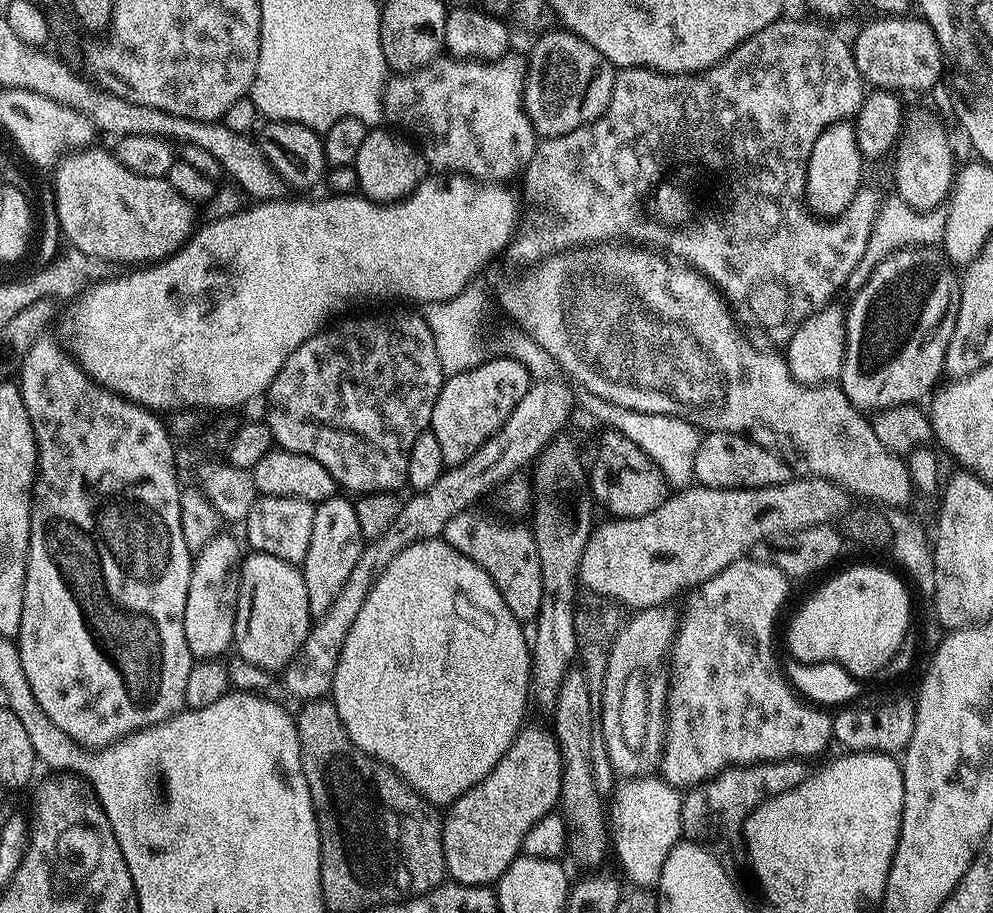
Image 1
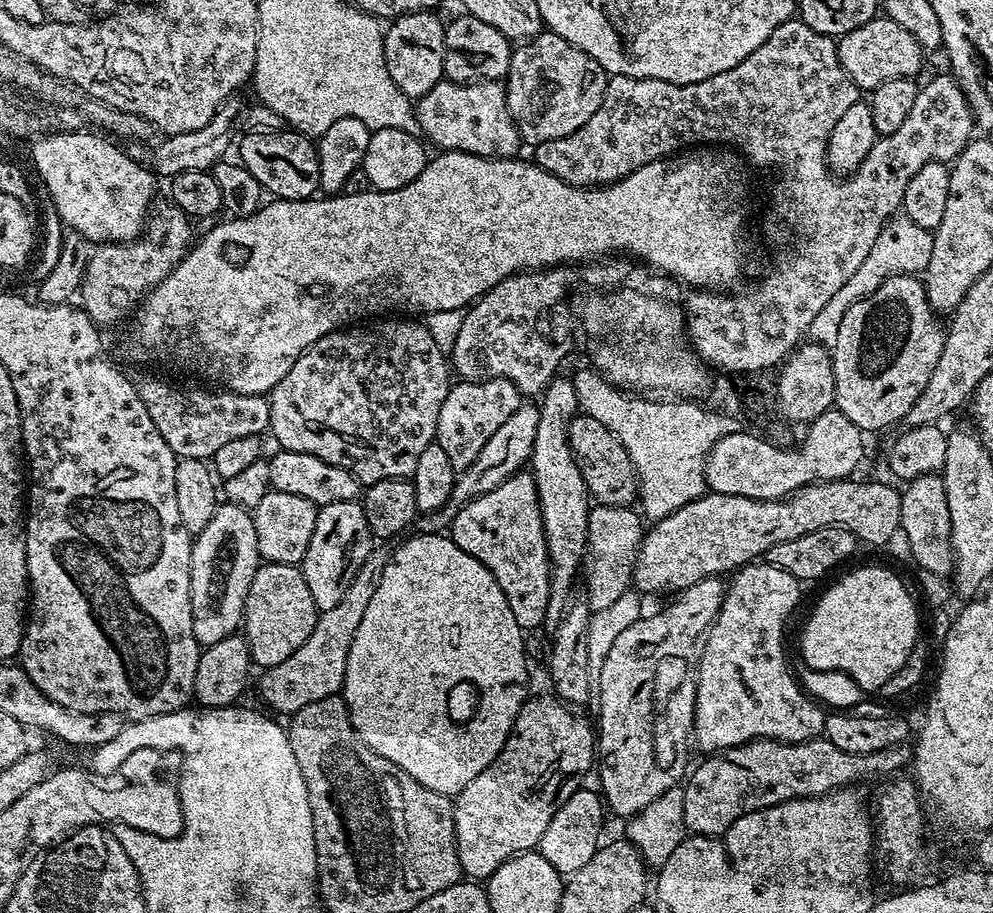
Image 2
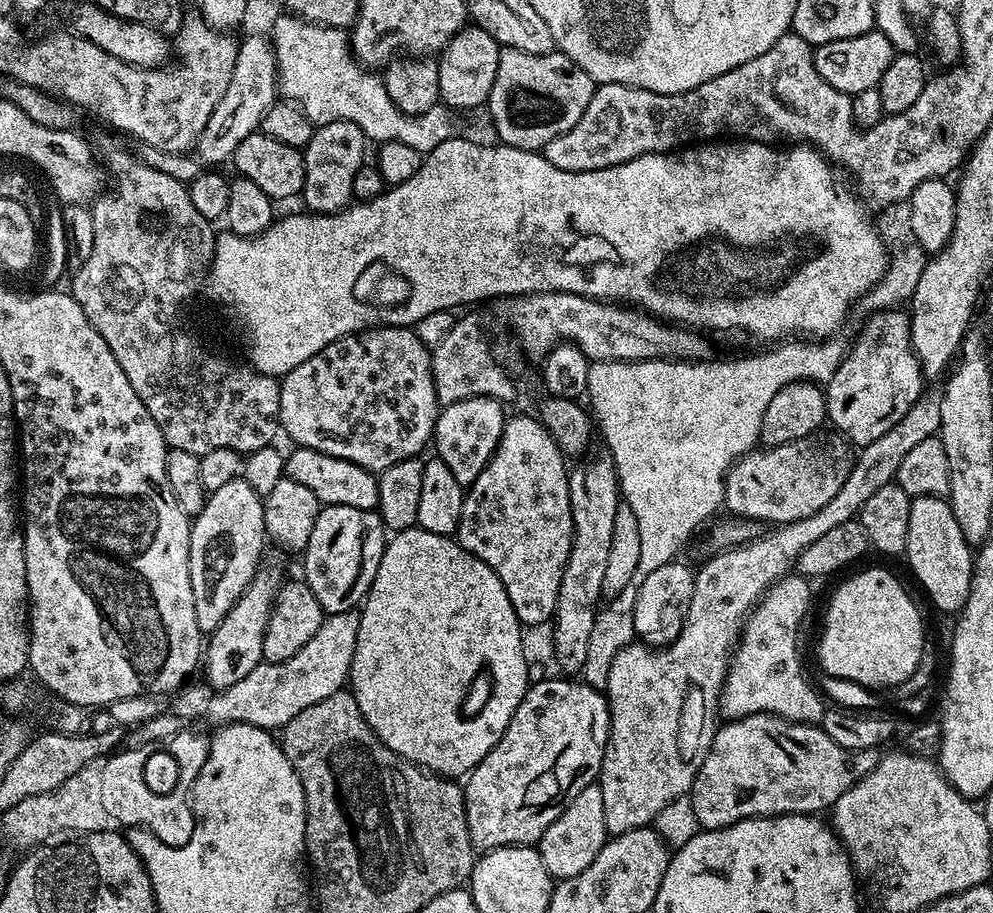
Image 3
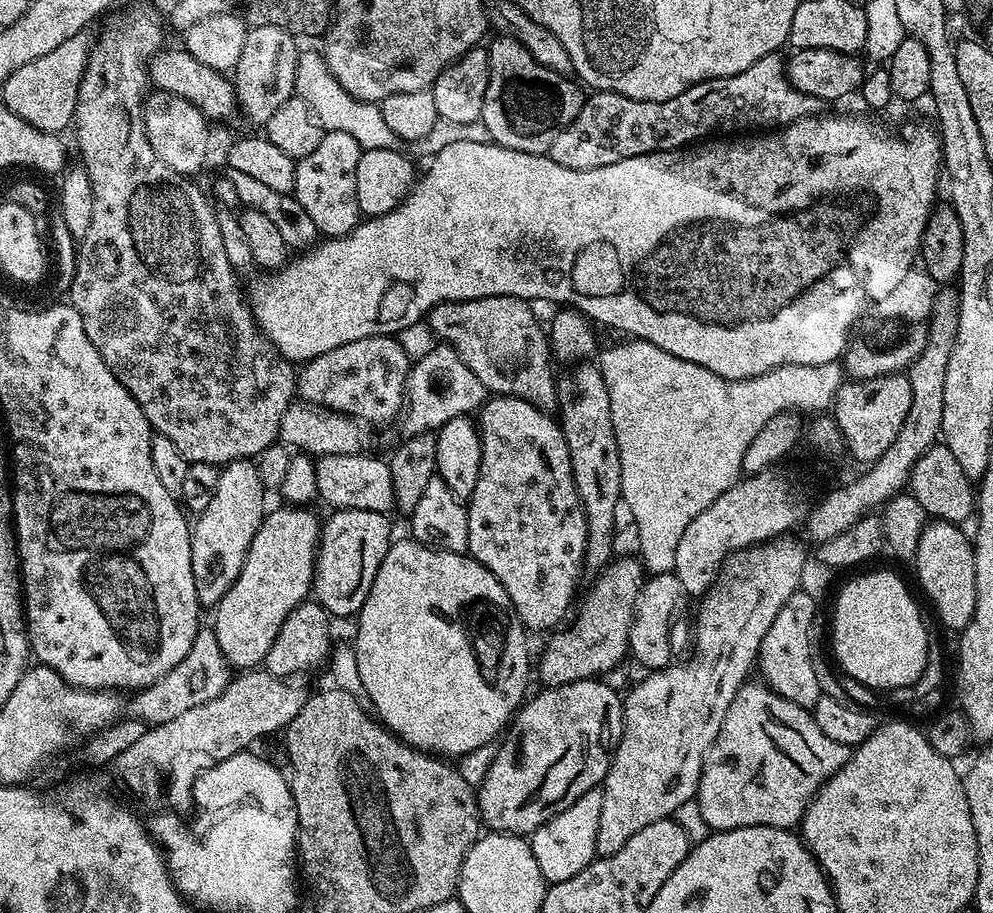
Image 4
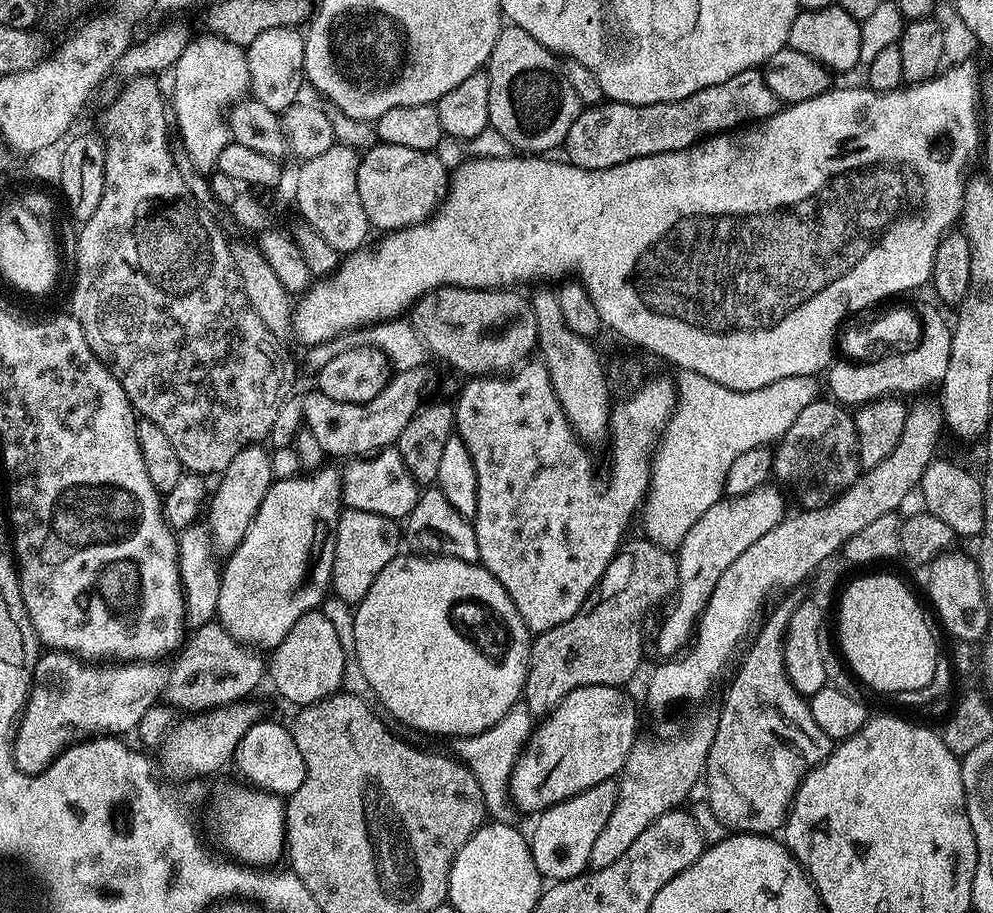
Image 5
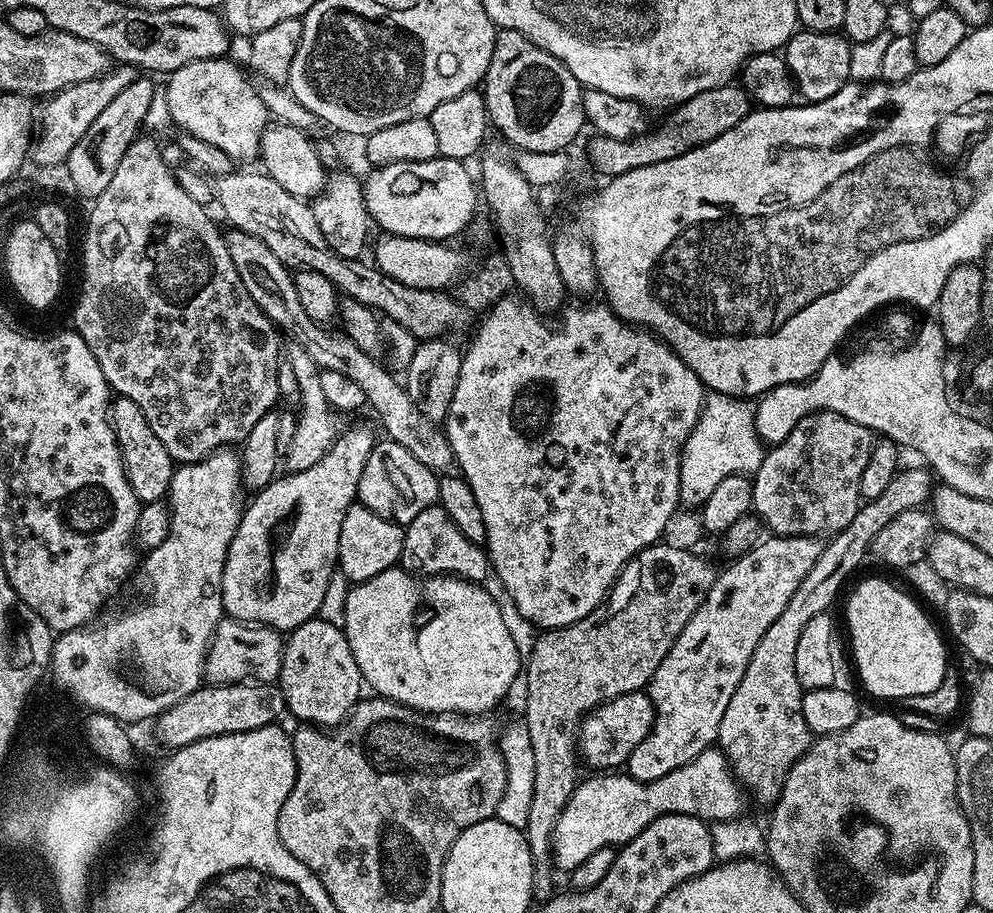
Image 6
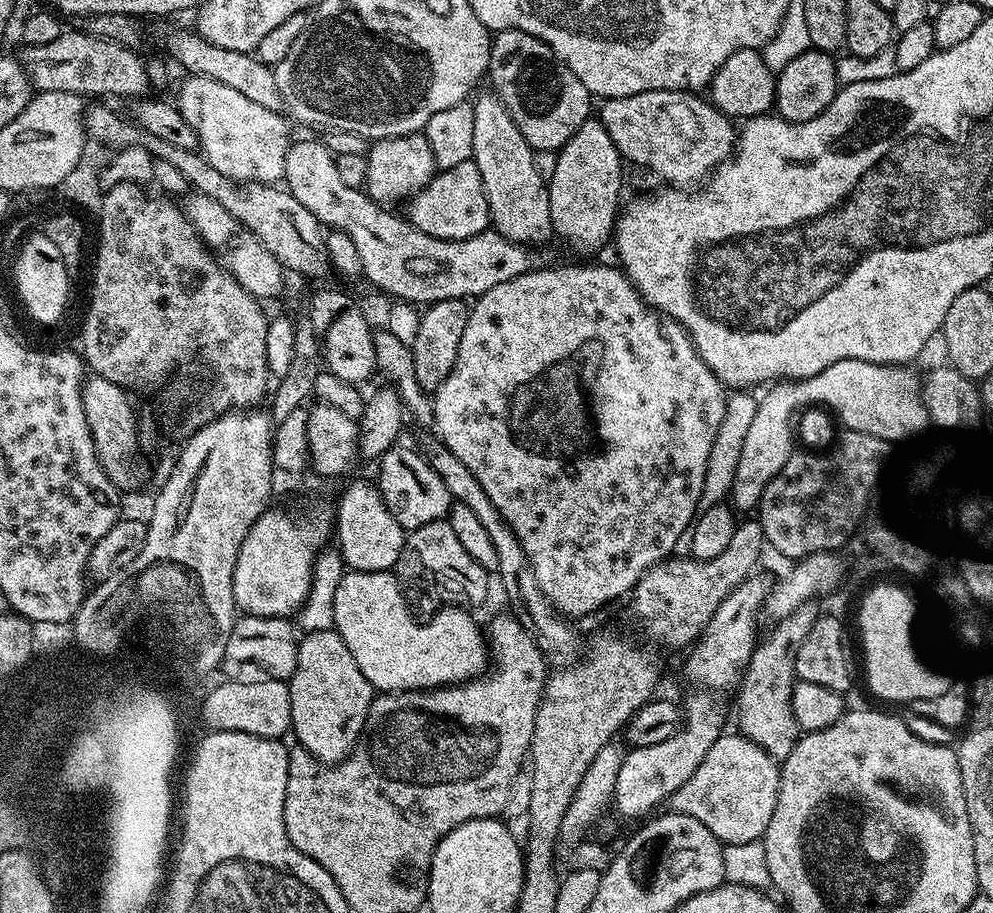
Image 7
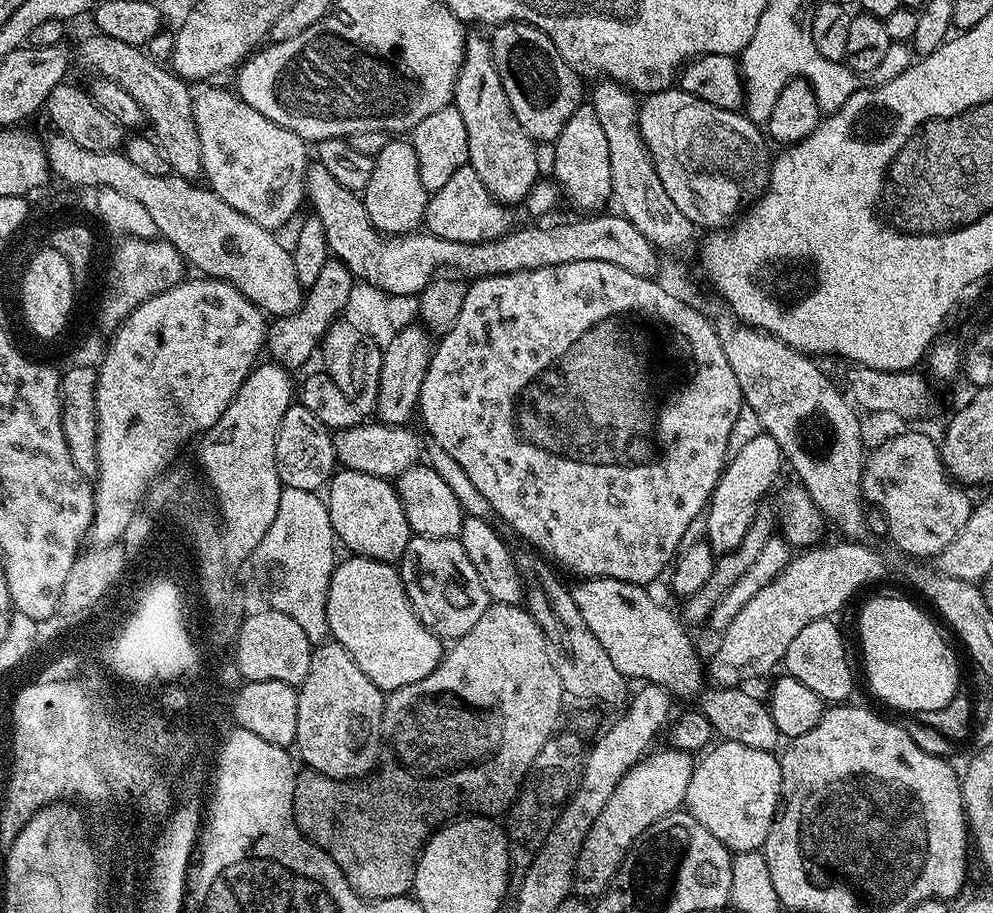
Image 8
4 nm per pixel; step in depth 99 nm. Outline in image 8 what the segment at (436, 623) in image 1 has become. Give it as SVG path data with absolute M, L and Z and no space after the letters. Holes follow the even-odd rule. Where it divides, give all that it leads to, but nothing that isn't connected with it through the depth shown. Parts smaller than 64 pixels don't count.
M349 555L347 559L337 563L330 578L330 590L326 598L326 628L332 631L331 639L351 654L354 662L358 662L362 674L366 674L366 678L370 678L370 682L374 682L374 686L378 686L385 694L429 676L440 661L442 640L429 632L414 614L404 583L400 581L399 571L392 564L384 564L381 560L371 560L365 556Z

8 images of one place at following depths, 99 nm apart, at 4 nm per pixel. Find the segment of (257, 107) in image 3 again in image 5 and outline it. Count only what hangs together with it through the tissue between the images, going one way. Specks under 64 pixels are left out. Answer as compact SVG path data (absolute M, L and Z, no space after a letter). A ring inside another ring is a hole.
M295 27L266 30L262 34L258 34L258 38L254 38L254 42L246 45L246 51L248 53L250 92L255 99L262 102L262 106L270 106L270 110L279 114L301 99L300 87L305 87L306 84L304 78L304 38Z

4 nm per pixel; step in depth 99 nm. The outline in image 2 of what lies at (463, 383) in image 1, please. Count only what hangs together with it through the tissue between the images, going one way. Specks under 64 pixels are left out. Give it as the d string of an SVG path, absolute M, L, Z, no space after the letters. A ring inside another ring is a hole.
M494 378L493 380L460 380L449 387L446 402L442 402L442 410L438 410L438 426L435 443L442 446L442 451L450 457L450 466L454 466L457 474L465 472L482 454L482 446L490 442L494 430L514 414L522 403L522 397L509 380Z

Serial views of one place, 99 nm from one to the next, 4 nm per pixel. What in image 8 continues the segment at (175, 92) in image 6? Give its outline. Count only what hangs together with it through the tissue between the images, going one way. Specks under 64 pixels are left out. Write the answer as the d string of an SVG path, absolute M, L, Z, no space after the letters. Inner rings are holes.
M204 88L201 92L195 93L192 101L194 106L194 122L198 126L198 138L202 146L202 162L204 163L203 175L208 176L206 181L207 187L212 190L218 198L227 205L232 206L234 210L238 210L239 214L245 215L246 218L252 219L259 226L269 228L271 230L279 230L292 215L300 208L300 203L303 205L306 200L306 193L304 191L304 178L308 174L310 167L310 148L309 145L298 134L294 134L285 128L279 128L274 122L270 122L270 118L265 118L263 114L258 114L258 110L254 110L254 106L246 106L246 102L236 95L235 91L224 88Z

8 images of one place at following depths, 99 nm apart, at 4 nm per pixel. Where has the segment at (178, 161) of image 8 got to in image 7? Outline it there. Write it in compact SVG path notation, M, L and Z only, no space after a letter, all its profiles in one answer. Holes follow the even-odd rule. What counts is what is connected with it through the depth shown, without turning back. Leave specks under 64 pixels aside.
M61 31L54 42L46 42L46 46L37 48L25 47L24 53L18 56L21 64L24 66L24 72L32 82L32 87L36 92L69 92L78 94L85 98L108 98L104 96L136 96L143 95L144 91L150 88L148 82L148 70L145 61L141 58L140 52L122 46L113 40L107 40L101 36L91 36L88 31L80 32Z

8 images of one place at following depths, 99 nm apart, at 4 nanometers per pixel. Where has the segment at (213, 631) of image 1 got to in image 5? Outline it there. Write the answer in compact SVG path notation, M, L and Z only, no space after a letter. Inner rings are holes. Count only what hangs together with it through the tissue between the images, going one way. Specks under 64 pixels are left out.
M263 443L246 446L230 461L223 472L219 473L220 485L211 493L212 506L206 519L206 527L212 533L212 547L217 553L231 554L246 538L246 530L254 522L254 514L258 514L258 506L262 506L262 498L270 490L274 479L272 474L272 452Z

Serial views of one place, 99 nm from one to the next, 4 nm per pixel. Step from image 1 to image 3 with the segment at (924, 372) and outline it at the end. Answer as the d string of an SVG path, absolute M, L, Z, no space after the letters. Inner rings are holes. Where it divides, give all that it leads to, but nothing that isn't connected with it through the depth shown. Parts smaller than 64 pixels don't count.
M904 310L873 312L863 321L848 355L826 385L827 419L852 446L863 446L882 438L922 398L926 387L920 363L912 348L912 325Z

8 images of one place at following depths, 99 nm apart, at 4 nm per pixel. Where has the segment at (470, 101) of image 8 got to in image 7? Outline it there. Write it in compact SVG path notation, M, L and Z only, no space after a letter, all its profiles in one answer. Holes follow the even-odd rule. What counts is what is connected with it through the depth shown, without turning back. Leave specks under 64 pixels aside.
M488 92L480 97L477 95L472 104L474 150L471 160L478 166L478 174L482 178L491 227L516 244L544 246L548 239L553 239L554 233L548 186L542 174L538 174L536 152L526 138L522 138L522 130L514 126L500 97Z

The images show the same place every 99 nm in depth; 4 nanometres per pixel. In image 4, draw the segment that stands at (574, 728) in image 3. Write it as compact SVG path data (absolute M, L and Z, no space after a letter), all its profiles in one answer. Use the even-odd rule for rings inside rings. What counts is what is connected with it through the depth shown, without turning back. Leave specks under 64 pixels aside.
M593 678L591 680L575 680L569 684L557 684L555 686L544 686L539 689L536 696L529 696L520 705L515 716L510 721L510 727L503 733L498 747L495 749L495 756L492 765L485 775L485 778L478 787L476 801L480 807L480 819L485 829L493 832L506 832L509 836L527 837L533 832L537 832L550 818L562 814L566 806L574 806L582 794L591 788L599 788L603 785L608 766L612 762L612 751L614 748L614 734L619 734L624 729L624 702L619 691L611 689L604 684L603 679Z

